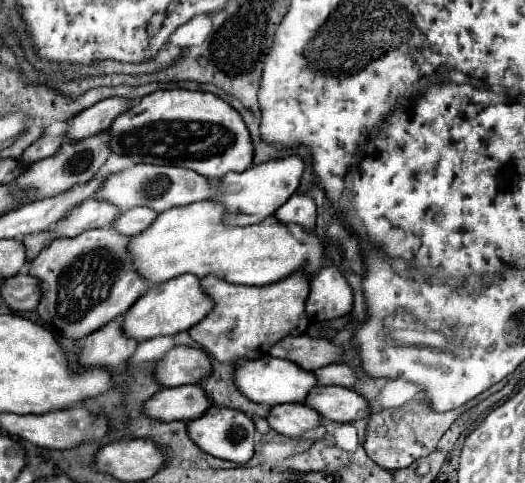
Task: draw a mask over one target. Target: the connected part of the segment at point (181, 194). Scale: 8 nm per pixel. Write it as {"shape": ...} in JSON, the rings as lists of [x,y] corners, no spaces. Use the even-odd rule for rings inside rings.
{"shape":[[[136,164],[134,168],[110,174],[104,182],[104,188],[96,194],[98,200],[108,200],[122,210],[136,206],[148,206],[156,212],[164,212],[176,206],[188,206],[198,200],[214,200],[218,194],[216,184],[210,178],[200,176],[198,172],[176,168],[176,166],[154,166],[154,164]]]}

